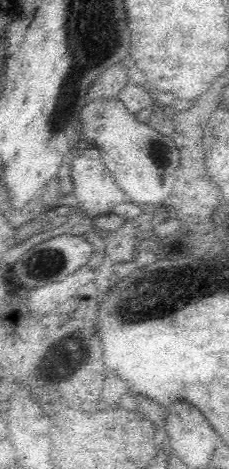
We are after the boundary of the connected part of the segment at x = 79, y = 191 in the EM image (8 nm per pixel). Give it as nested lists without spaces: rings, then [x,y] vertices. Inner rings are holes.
[[[74,157],[71,161],[72,187],[67,201],[73,203],[75,210],[84,213],[89,212],[94,217],[95,215],[100,216],[110,213],[113,207],[116,207],[119,203],[129,201],[124,191],[116,186],[112,173],[101,161],[88,159],[88,157]]]

